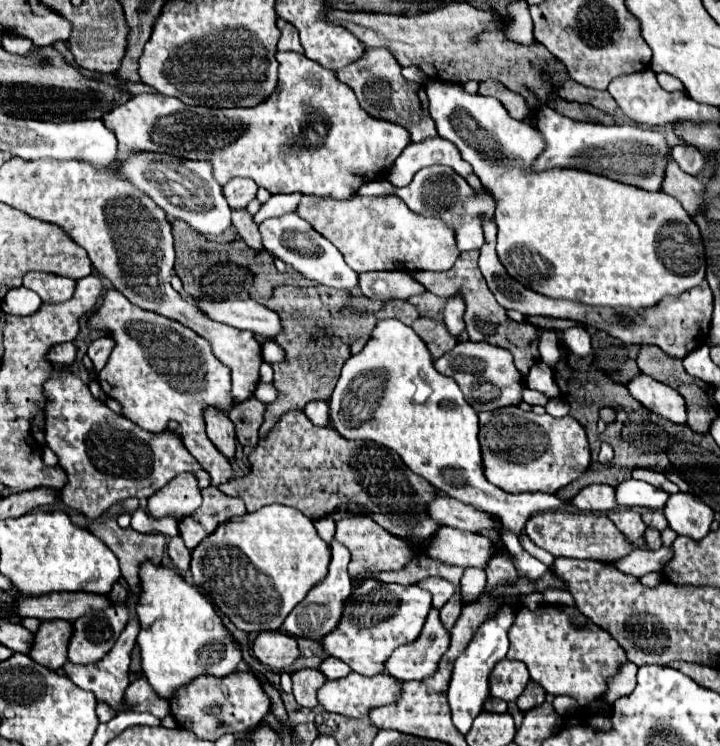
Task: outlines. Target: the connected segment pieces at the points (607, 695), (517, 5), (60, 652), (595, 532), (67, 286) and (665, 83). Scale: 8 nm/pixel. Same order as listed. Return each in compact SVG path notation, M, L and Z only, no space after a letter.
M631 661L619 665L619 673L613 679L607 679L607 691L603 693L601 699L611 705L615 699L629 695L635 689L635 675L637 667Z
M513 1L509 5L509 29L505 29L505 35L517 43L533 43L533 23L525 1Z
M43 621L39 631L35 633L35 645L31 645L31 653L27 653L35 663L57 671L67 661L67 643L71 637L69 621Z
M545 511L545 513L537 513L535 517L531 517L526 526L529 528L529 539L537 547L553 553L555 557L595 559L601 563L615 563L635 549L635 545L631 545L627 541L627 537L623 537L623 533L619 533L615 523L603 513L597 515L597 513Z
M27 273L23 277L23 287L35 291L43 303L61 303L71 299L75 291L75 281L49 273Z
M659 73L659 75L657 75L657 81L659 81L659 85L661 85L665 91L683 91L683 89L685 89L683 83L681 83L679 79L671 77L669 73Z

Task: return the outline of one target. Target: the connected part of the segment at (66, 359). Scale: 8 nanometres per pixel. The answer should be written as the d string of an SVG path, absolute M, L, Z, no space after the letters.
M73 343L55 345L55 349L51 349L51 353L47 353L47 359L53 361L53 365L57 365L57 363L69 365L75 359L75 345Z

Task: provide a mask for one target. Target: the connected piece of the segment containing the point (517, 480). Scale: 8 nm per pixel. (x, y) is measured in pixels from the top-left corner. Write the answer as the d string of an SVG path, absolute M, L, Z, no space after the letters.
M519 407L479 413L479 445L483 449L483 475L487 475L487 481L503 489L505 493L523 493L523 491L555 493L561 487L569 485L571 481L579 479L589 469L591 461L587 435L571 415L555 419L547 413L545 415L525 413Z

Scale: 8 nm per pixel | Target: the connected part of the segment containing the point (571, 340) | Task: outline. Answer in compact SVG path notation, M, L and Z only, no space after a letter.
M571 327L563 333L563 341L565 345L571 345L571 351L575 355L589 355L593 353L591 349L591 337L589 337L589 331L583 329L583 327Z

